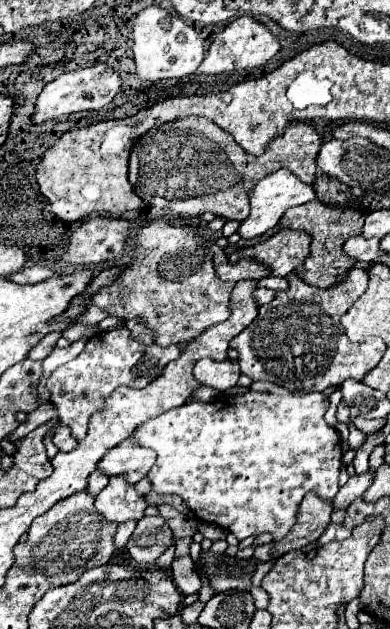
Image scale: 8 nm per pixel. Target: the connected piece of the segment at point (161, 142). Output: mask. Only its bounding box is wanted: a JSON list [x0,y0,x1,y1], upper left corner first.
[129,117,323,221]

